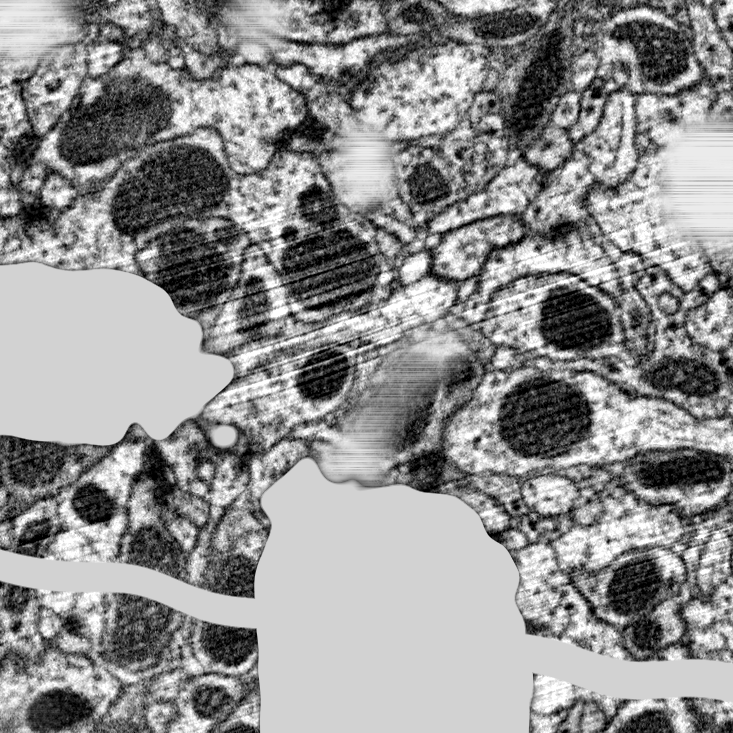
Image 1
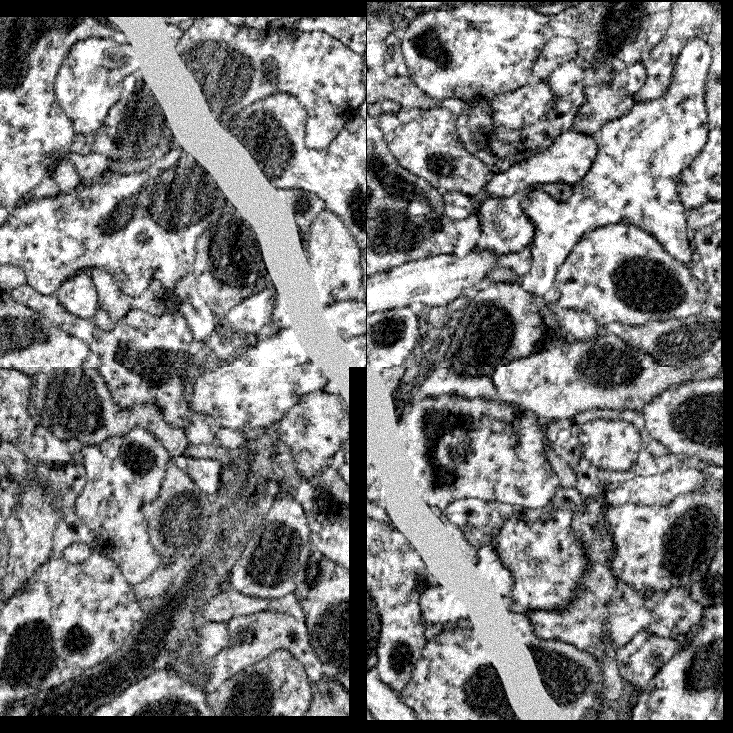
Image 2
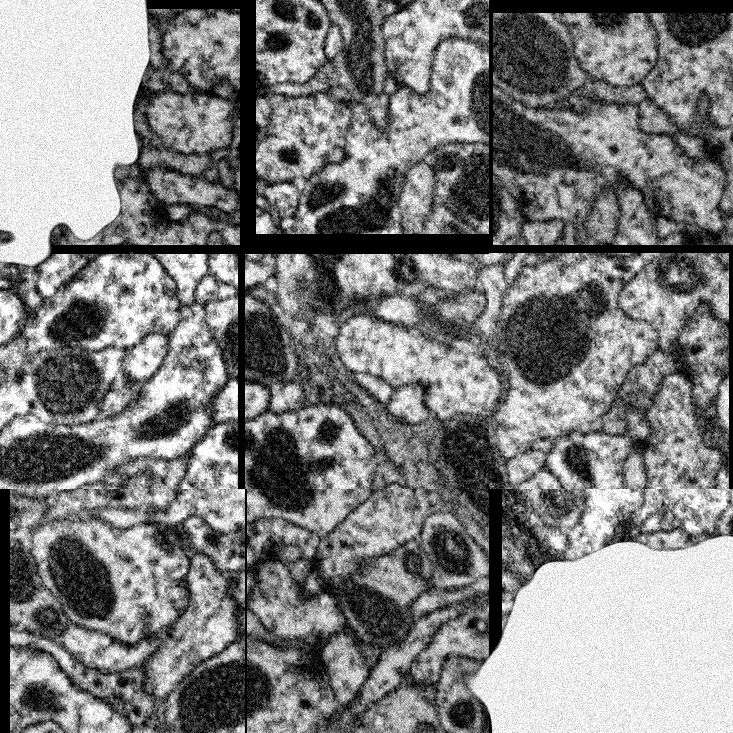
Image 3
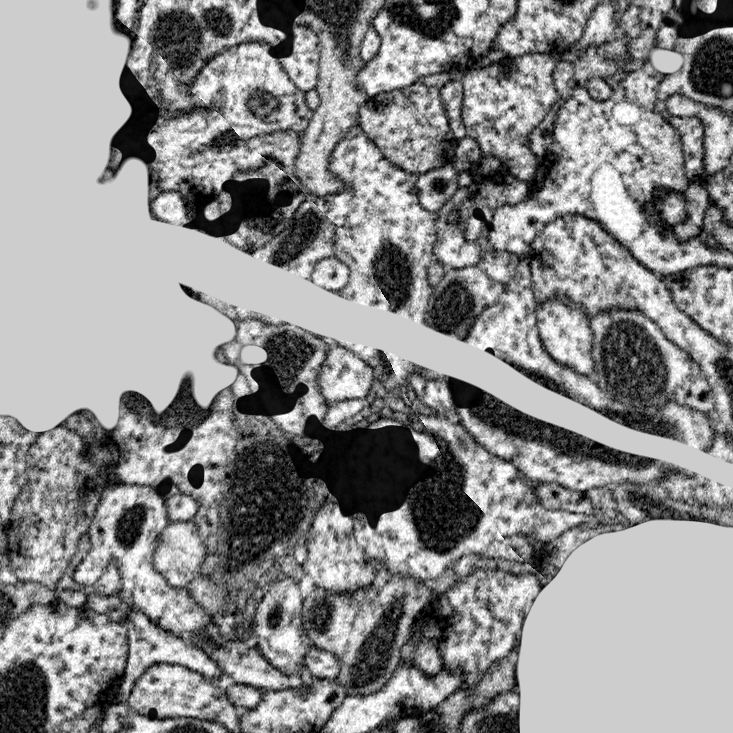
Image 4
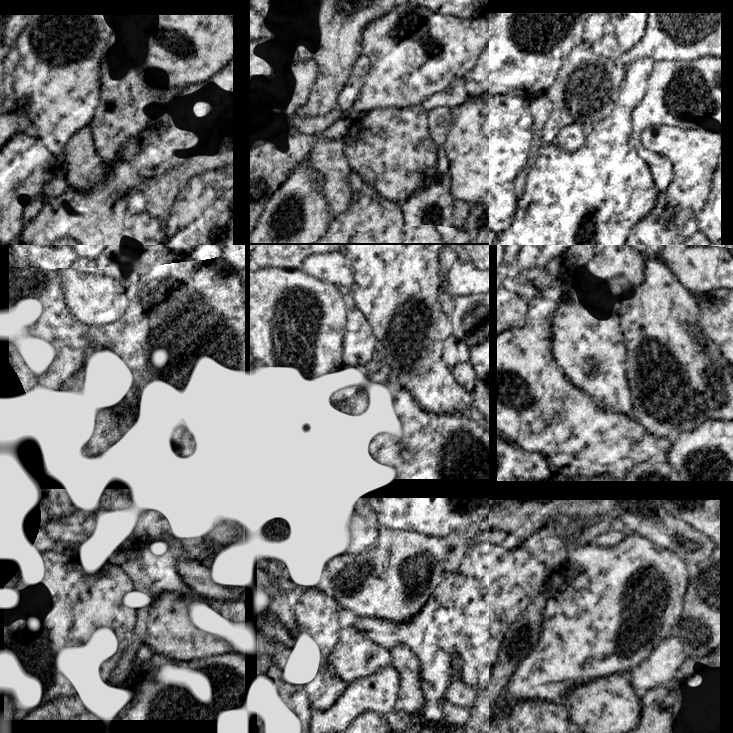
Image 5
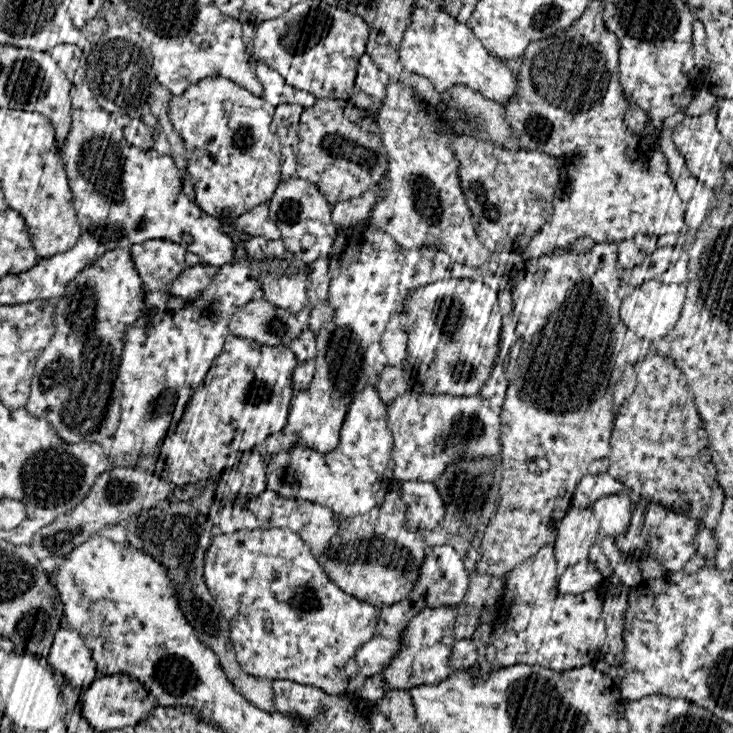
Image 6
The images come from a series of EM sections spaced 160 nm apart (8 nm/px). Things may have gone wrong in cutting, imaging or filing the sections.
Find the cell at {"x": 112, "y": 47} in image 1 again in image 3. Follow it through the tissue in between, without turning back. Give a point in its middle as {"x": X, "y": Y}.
{"x": 614, "y": 41}

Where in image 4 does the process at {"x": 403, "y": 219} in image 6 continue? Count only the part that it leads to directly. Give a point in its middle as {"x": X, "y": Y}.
{"x": 292, "y": 257}

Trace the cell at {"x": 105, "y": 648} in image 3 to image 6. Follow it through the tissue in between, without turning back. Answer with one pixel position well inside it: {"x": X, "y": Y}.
{"x": 68, "y": 653}

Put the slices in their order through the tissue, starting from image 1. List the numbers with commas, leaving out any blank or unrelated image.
1, 2, 3, 4, 5, 6

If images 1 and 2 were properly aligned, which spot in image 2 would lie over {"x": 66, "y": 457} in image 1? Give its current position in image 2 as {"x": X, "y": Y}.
{"x": 100, "y": 408}

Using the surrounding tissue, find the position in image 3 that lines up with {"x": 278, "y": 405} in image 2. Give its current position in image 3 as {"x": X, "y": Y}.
{"x": 433, "y": 404}

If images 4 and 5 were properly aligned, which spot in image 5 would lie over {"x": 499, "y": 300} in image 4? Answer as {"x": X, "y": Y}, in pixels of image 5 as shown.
{"x": 526, "y": 321}

